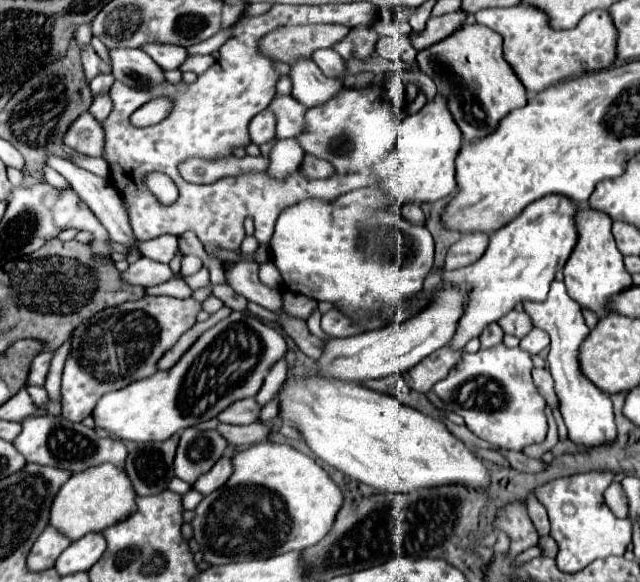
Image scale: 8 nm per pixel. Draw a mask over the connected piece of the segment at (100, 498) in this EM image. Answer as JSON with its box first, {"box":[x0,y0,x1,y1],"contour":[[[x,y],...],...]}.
{"box":[48,463,136,541],"contour":[[[104,463],[100,467],[86,469],[82,473],[72,475],[60,487],[60,493],[56,493],[56,497],[50,505],[50,523],[48,525],[52,525],[54,529],[60,529],[60,533],[64,533],[64,537],[68,537],[70,541],[76,541],[76,539],[84,537],[86,533],[104,531],[106,527],[132,515],[136,511],[134,495],[136,493],[130,485],[130,479],[118,467]]]}

